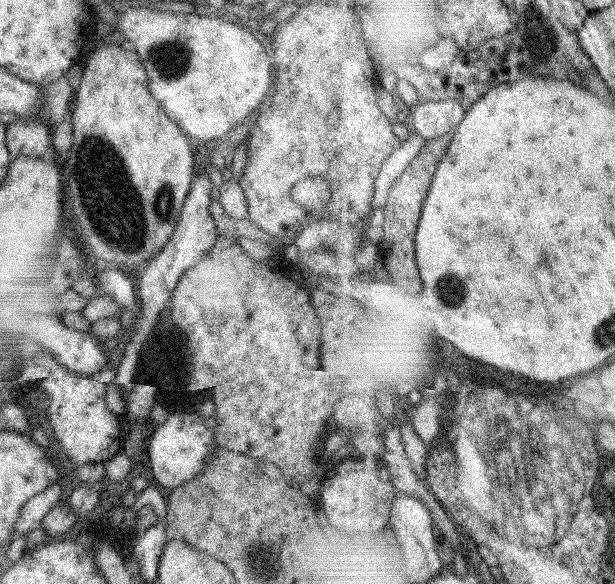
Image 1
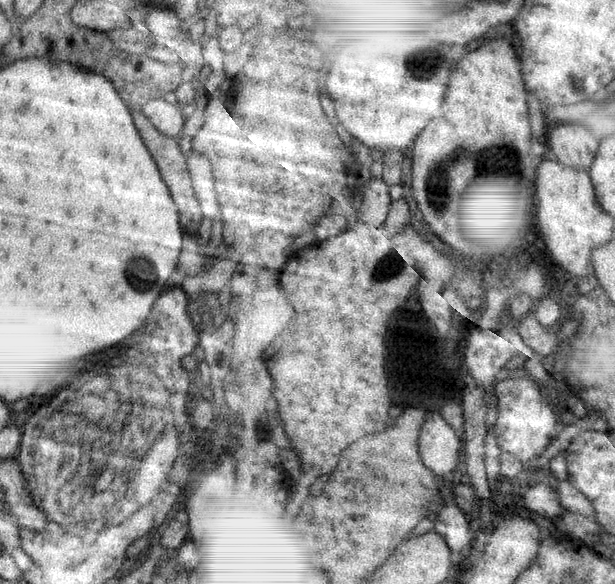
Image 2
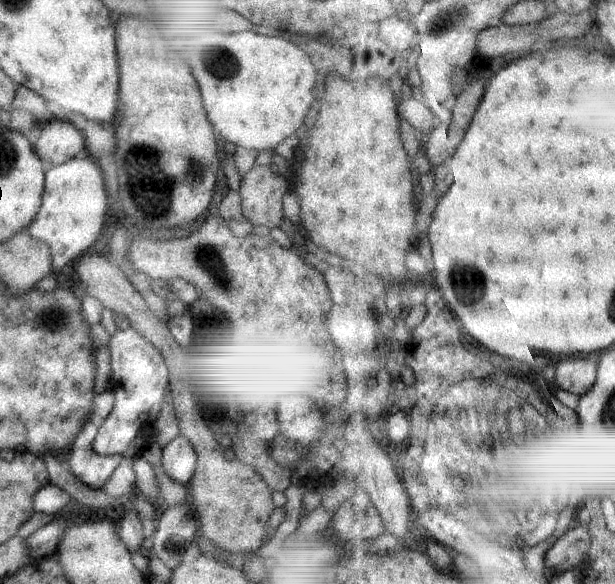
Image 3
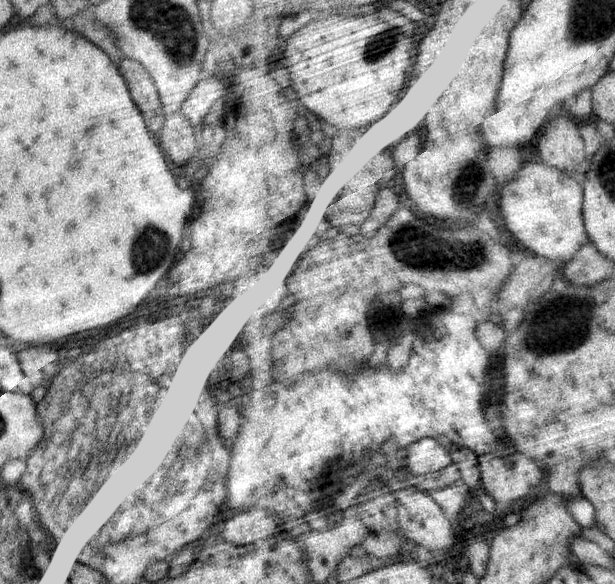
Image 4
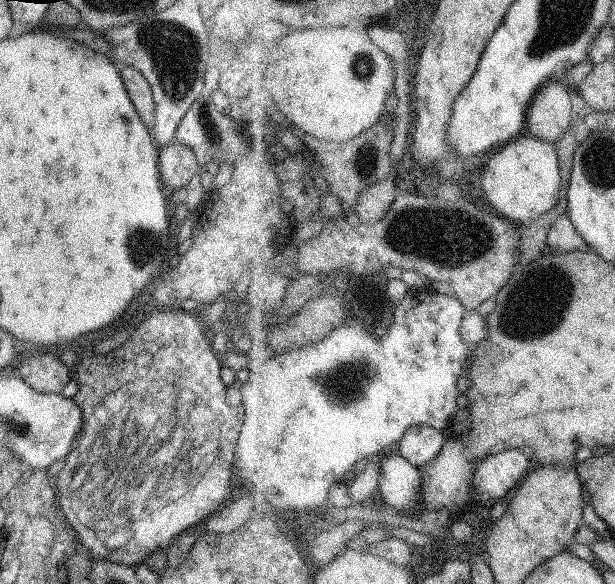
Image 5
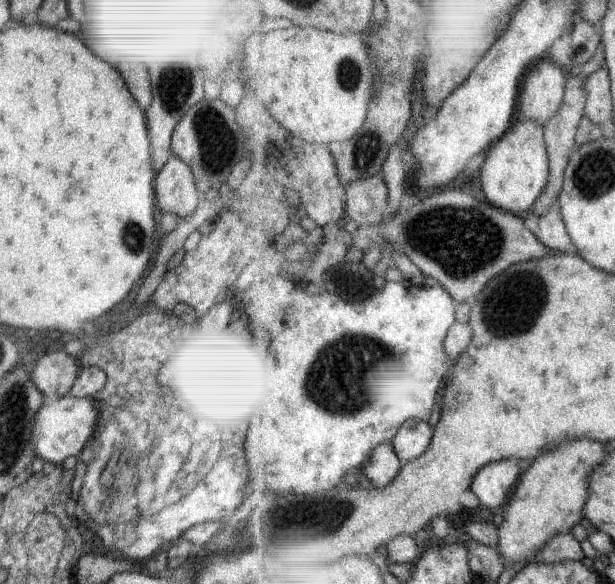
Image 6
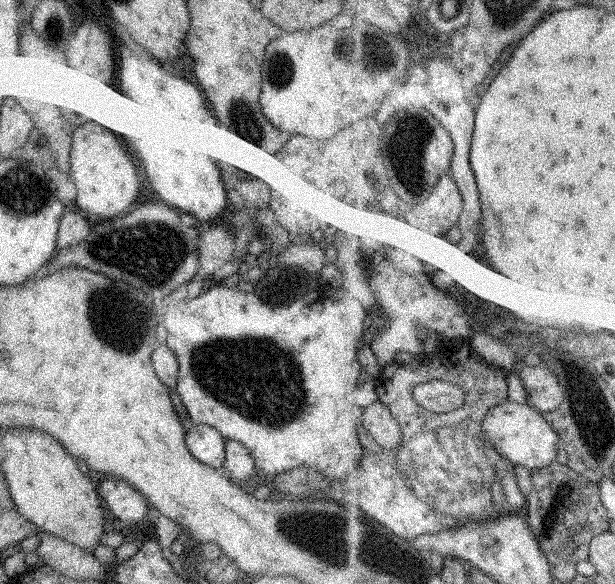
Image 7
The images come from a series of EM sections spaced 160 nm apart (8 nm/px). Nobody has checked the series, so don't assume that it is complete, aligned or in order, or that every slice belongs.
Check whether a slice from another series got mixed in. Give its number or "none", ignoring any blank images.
none

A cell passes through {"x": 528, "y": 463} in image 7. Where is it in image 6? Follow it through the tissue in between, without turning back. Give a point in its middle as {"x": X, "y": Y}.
{"x": 61, "y": 427}

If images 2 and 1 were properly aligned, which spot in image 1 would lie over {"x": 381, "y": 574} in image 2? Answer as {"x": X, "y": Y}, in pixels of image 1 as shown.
{"x": 237, "y": 583}

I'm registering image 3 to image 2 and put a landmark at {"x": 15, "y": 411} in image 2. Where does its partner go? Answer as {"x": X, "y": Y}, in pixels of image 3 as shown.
{"x": 587, "y": 411}

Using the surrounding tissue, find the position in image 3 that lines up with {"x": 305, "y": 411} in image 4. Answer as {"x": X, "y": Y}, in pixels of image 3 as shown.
{"x": 312, "y": 407}

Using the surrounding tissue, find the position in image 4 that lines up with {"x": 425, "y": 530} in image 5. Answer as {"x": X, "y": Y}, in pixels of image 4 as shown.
{"x": 426, "y": 543}

